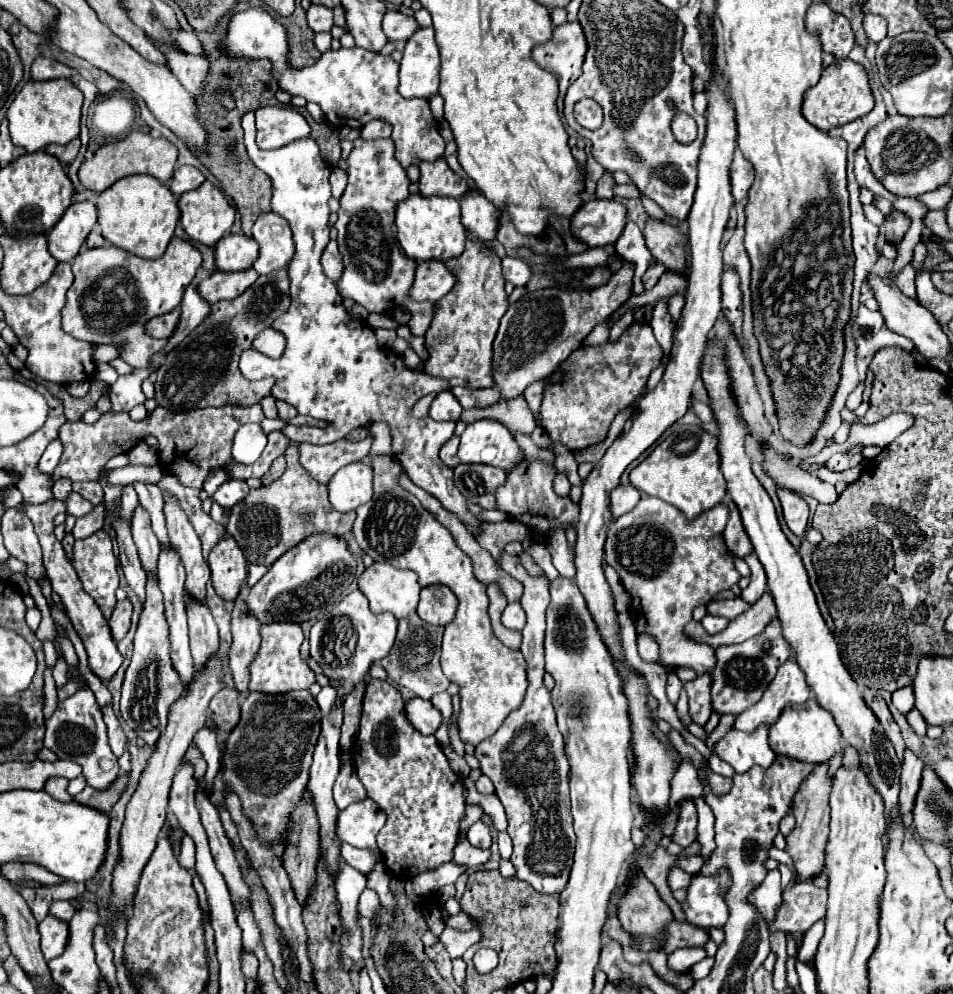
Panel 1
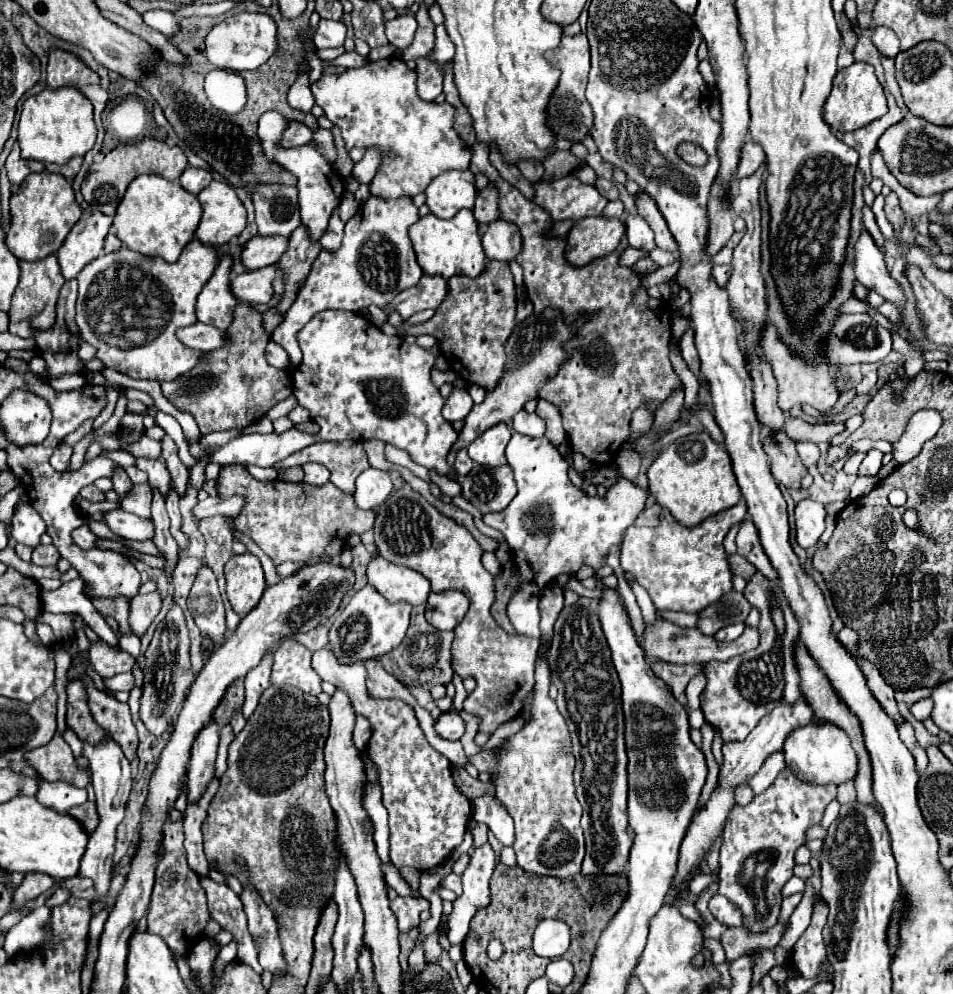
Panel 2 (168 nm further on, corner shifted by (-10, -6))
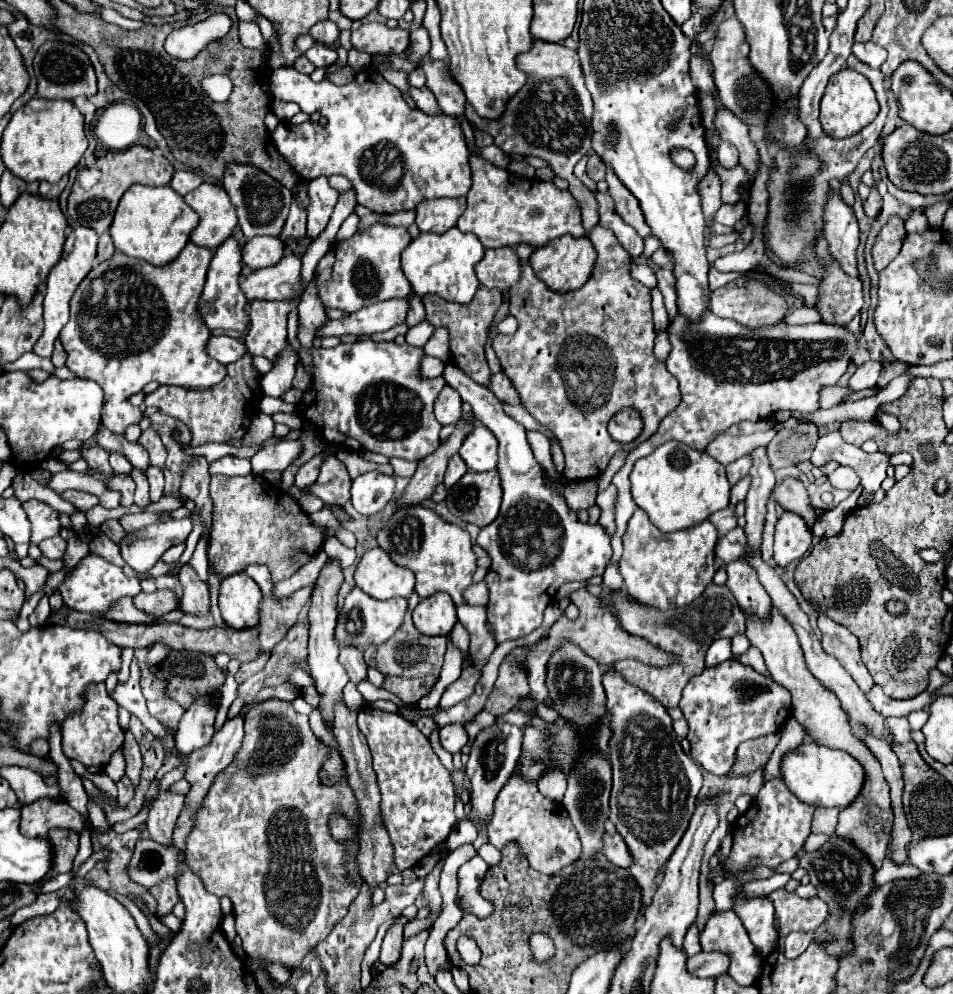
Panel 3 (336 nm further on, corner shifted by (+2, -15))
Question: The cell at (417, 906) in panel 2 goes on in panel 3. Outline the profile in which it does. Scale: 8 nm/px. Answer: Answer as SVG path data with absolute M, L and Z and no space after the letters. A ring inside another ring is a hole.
M401 916L399 922L395 926L389 928L389 932L383 938L381 944L381 956L379 962L385 966L395 966L399 956L401 956L401 944L403 944L403 926L405 926L405 918Z

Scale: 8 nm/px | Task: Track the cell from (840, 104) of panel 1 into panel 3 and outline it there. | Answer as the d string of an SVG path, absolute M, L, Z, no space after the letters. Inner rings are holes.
M843 68L829 78L829 84L827 84L823 100L821 100L819 122L825 130L825 134L829 134L833 138L845 138L845 136L857 134L861 128L871 124L875 120L877 112L879 112L879 102L875 98L875 90L873 90L871 82L865 76L861 76L859 72Z

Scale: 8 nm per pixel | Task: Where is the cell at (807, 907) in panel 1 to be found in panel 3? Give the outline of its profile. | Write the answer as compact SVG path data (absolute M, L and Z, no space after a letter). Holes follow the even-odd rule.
M701 952L687 958L687 972L697 978L719 976L727 972L729 956L721 956L721 952Z

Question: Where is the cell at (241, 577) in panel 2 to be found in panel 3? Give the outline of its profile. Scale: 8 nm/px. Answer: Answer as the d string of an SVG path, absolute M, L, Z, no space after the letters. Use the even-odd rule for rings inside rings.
M245 572L223 578L219 588L219 608L225 624L237 630L257 626L261 598L263 594L257 582L251 580Z

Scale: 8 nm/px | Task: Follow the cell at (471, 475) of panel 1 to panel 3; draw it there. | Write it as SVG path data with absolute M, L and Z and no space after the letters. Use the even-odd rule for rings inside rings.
M495 470L467 472L447 494L447 508L479 528L491 524L501 506L501 480Z

